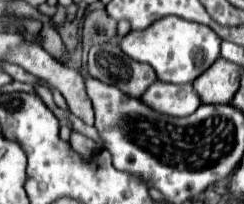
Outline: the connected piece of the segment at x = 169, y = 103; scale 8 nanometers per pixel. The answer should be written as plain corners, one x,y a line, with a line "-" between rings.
154,81
140,97
140,101
152,107
152,111
170,117
188,117
200,105
200,97
192,83
174,85
164,81

